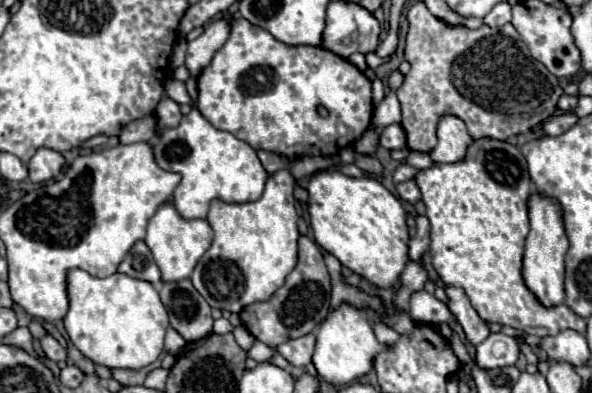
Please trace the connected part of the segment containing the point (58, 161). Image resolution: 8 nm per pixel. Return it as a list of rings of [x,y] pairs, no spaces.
[[[40,148],[28,162],[28,180],[46,182],[60,174],[64,166],[64,156],[50,148]]]

